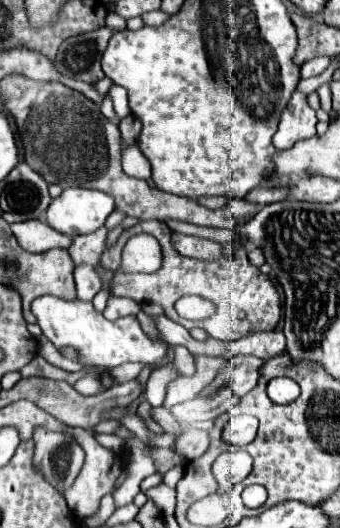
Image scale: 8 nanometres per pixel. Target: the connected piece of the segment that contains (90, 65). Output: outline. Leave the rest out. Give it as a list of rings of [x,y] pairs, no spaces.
[[[101,27],[91,33],[75,35],[63,41],[61,53],[55,59],[55,67],[63,71],[63,75],[95,85],[105,77],[101,69],[101,55],[107,49],[107,43],[115,31],[109,27]]]

